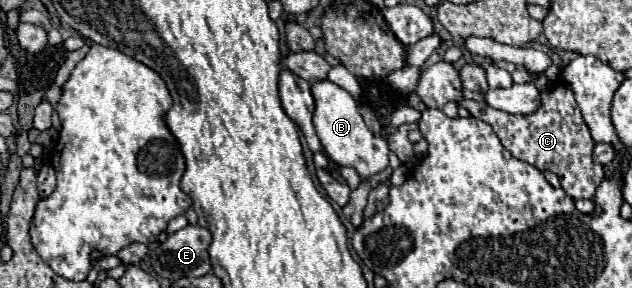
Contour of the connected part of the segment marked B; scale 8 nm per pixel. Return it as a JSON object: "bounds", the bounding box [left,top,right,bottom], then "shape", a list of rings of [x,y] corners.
{"bounds":[310,80,390,180],"shape":[[[316,80],[310,84],[310,90],[316,100],[314,128],[318,132],[322,146],[330,154],[330,158],[334,162],[338,162],[340,166],[356,168],[358,174],[362,176],[362,180],[384,170],[390,164],[388,162],[388,154],[390,154],[388,140],[376,138],[370,134],[370,130],[366,128],[366,124],[358,112],[358,102],[352,98],[352,94],[330,80]]]}

